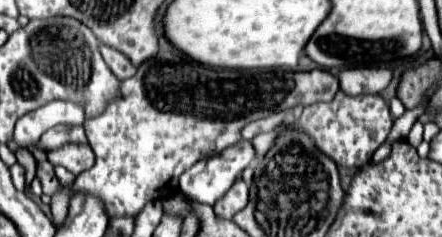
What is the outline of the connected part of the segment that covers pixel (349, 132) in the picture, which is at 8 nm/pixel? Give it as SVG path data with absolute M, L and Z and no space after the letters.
M339 90L329 104L317 102L305 106L301 118L293 124L299 130L305 130L313 138L315 146L323 154L331 156L339 166L359 168L371 160L381 144L385 144L393 128L393 116L389 112L389 104L385 104L381 96L347 96Z

